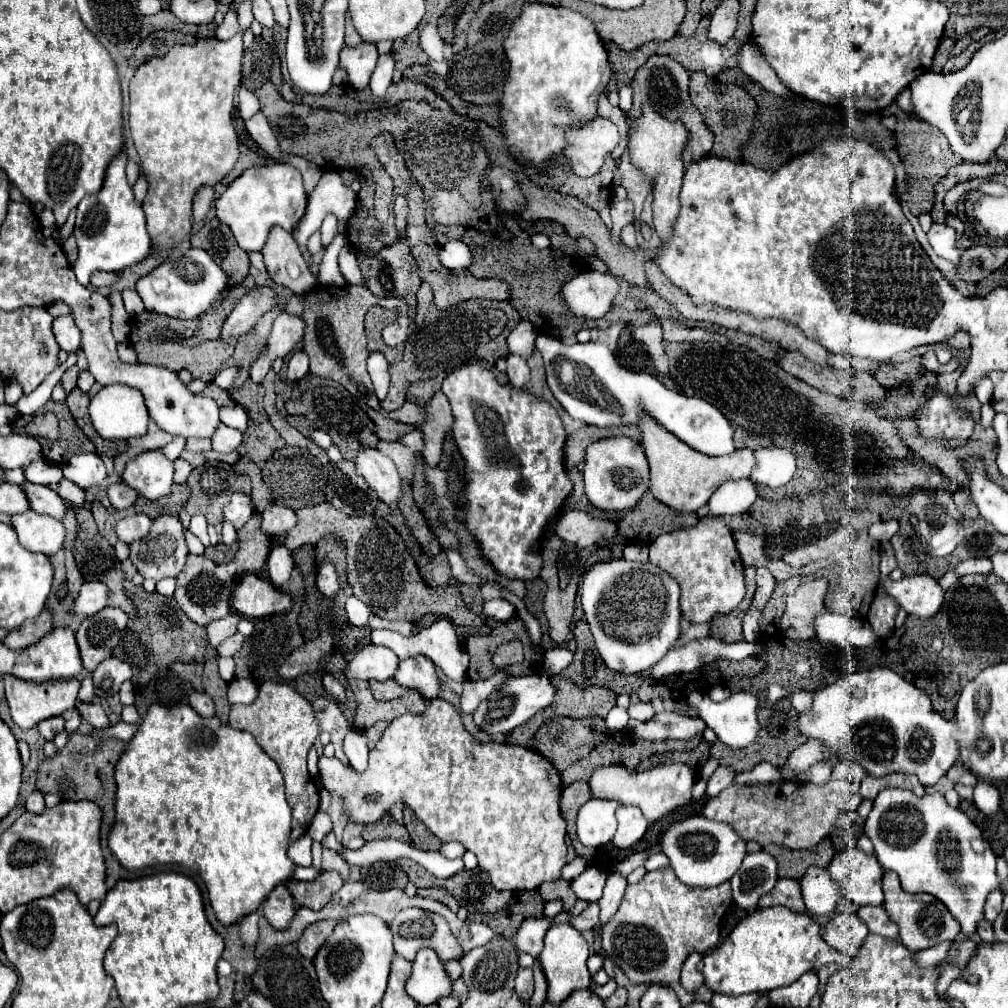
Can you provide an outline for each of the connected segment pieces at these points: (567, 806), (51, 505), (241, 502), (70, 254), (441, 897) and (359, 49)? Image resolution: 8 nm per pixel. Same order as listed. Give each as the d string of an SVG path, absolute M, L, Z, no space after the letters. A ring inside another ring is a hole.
M572 782L570 786L566 786L562 790L562 802L560 802L560 810L562 810L562 818L568 824L568 836L572 840L572 846L576 848L576 854L588 858L594 862L596 850L588 850L586 846L580 844L578 836L576 836L576 814L580 810L582 804L586 804L590 800L590 792L588 792L588 784L586 782Z
M20 484L24 494L28 496L28 504L34 512L40 514L50 514L52 518L62 520L62 516L66 514L66 504L64 500L48 486L38 486L38 484Z
M234 492L230 502L224 506L224 520L232 522L234 528L240 528L246 524L246 520L252 516L252 512L254 512L254 508L252 508L250 498L242 492Z
M74 234L68 238L66 242L62 244L62 248L65 252L68 262L73 265L78 257L78 248L76 248L76 242L74 242Z
M418 888L418 894L420 894L420 896L426 896L426 898L434 898L434 900L438 900L438 902L446 904L448 908L452 908L454 912L458 912L458 902L456 902L456 898L454 898L448 890L444 890L444 888Z
M360 42L358 46L344 46L340 50L338 66L348 74L348 82L356 90L364 90L370 82L376 60L378 60L376 46L368 42Z

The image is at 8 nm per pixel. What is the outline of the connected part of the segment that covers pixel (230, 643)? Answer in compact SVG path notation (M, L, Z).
M236 632L232 638L226 638L220 646L218 646L218 654L220 656L234 656L236 650L242 646L244 642L244 636L240 632Z

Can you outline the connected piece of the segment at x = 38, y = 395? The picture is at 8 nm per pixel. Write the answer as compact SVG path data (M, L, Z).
M60 364L54 372L50 372L50 374L44 378L44 382L42 382L34 392L24 394L24 396L14 404L16 412L20 412L22 416L38 412L38 410L50 400L50 392L52 392L52 388L56 386L56 382L62 378L62 374L64 374L66 368L68 368L66 364Z

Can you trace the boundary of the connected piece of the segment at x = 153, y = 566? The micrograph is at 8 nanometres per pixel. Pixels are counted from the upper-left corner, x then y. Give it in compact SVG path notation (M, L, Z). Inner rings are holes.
M162 514L158 518L152 520L152 528L148 532L148 536L134 540L128 544L130 546L130 562L136 566L136 570L150 580L162 580L168 576L178 576L186 564L186 556L188 556L188 546L184 540L184 526L180 522L178 516L170 516L170 514Z

